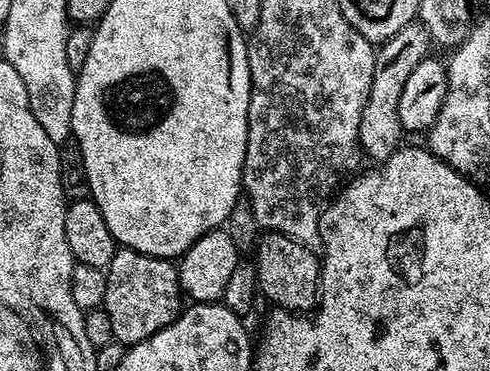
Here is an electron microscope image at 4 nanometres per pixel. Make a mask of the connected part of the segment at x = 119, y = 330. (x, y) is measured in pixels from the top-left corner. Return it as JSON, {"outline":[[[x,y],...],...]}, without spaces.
{"outline":[[[119,247],[104,271],[106,289],[102,307],[112,322],[112,334],[117,343],[139,344],[177,320],[178,313],[183,311],[184,293],[178,283],[178,270],[169,259]]]}

